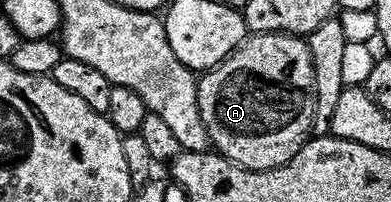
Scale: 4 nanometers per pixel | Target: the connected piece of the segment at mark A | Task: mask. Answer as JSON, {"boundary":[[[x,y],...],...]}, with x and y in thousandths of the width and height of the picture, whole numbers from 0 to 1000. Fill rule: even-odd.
{"boundary":[[[647,168],[629,183],[627,203],[596,262],[581,272],[560,322],[542,347],[522,351],[504,411],[504,490],[509,495],[509,574],[519,574],[519,614],[529,634],[537,728],[573,782],[588,782],[634,842],[691,842],[706,822],[734,812],[754,752],[793,678],[801,639],[801,540],[806,535],[806,356],[795,337],[795,257],[788,203],[757,168]]]}

